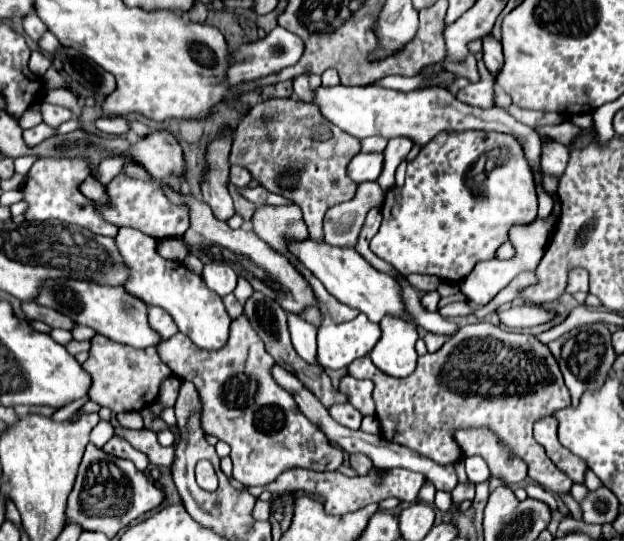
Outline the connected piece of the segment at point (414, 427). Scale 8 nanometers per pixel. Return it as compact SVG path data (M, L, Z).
M478 322L460 328L438 352L420 356L416 370L408 378L392 378L384 374L372 364L368 356L354 360L348 366L348 374L352 374L354 378L374 380L376 418L380 422L382 438L386 438L388 442L408 446L410 450L416 450L422 456L432 458L440 466L452 466L464 458L464 452L458 446L454 432L460 428L488 428L514 456L526 462L530 480L558 496L570 494L572 480L568 480L568 476L550 462L546 450L532 438L532 426L540 418L552 416L556 410L570 406L570 392L564 386L564 378L556 358L552 356L548 346L536 340L532 334L508 332L500 326Z

